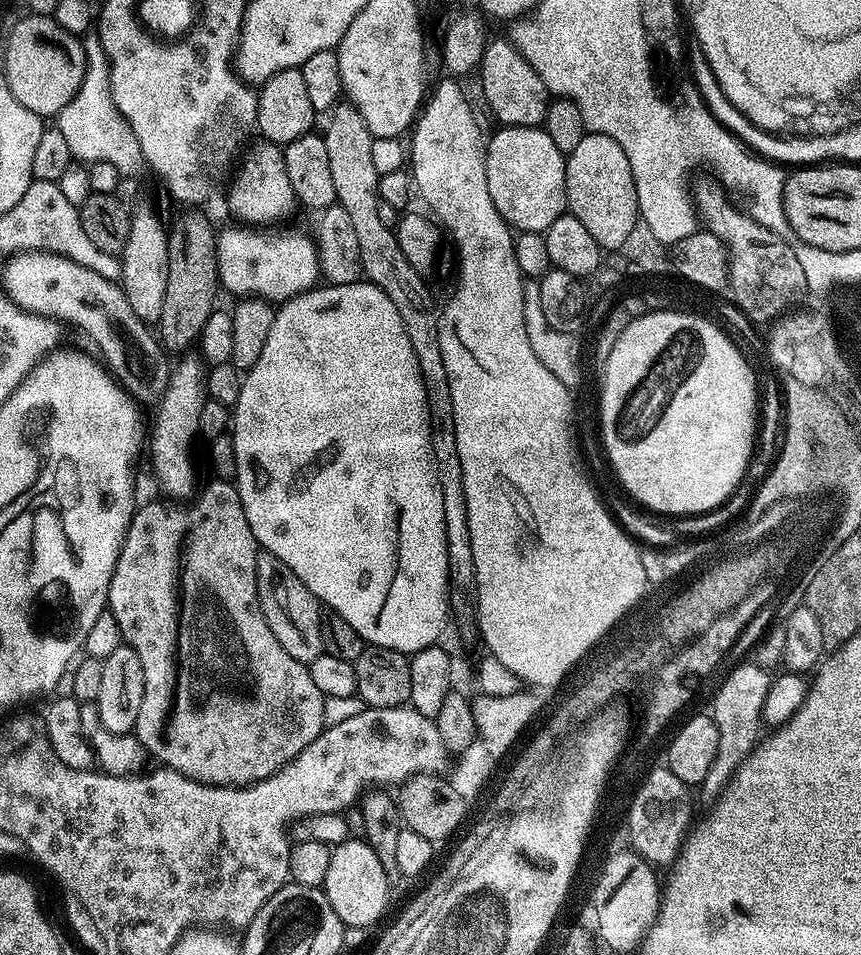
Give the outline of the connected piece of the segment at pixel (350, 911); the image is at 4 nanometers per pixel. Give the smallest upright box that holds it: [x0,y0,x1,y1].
[322,838,388,929]

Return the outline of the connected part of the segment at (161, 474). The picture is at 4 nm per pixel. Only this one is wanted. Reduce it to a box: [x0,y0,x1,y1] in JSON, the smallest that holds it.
[150,354,206,502]

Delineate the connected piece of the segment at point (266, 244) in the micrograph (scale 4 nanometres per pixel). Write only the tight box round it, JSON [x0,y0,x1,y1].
[216,226,321,302]

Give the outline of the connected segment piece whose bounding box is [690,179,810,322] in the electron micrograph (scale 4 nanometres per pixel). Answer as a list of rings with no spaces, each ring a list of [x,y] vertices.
[[[715,179],[700,180],[690,192],[695,215],[699,223],[716,235],[724,245],[727,279],[732,284],[731,299],[748,316],[749,320],[771,322],[793,306],[799,305],[804,291],[810,288],[797,249],[783,240],[779,231],[762,226],[747,211],[739,212],[724,197],[725,189]]]

